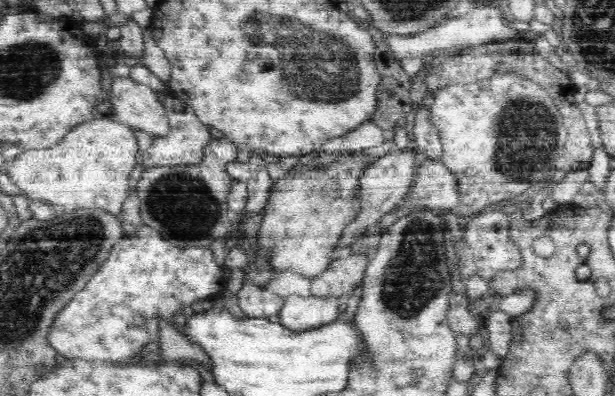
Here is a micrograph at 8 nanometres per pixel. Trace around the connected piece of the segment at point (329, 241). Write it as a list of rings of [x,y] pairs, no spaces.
[[[342,152],[338,160],[326,166],[326,172],[304,172],[300,178],[280,178],[271,186],[269,201],[262,214],[259,234],[265,246],[276,246],[276,256],[271,259],[276,272],[292,271],[312,282],[335,258],[337,244],[345,226],[356,218],[360,208],[354,204],[358,198],[358,176],[372,160],[364,160],[362,152],[350,156]]]

